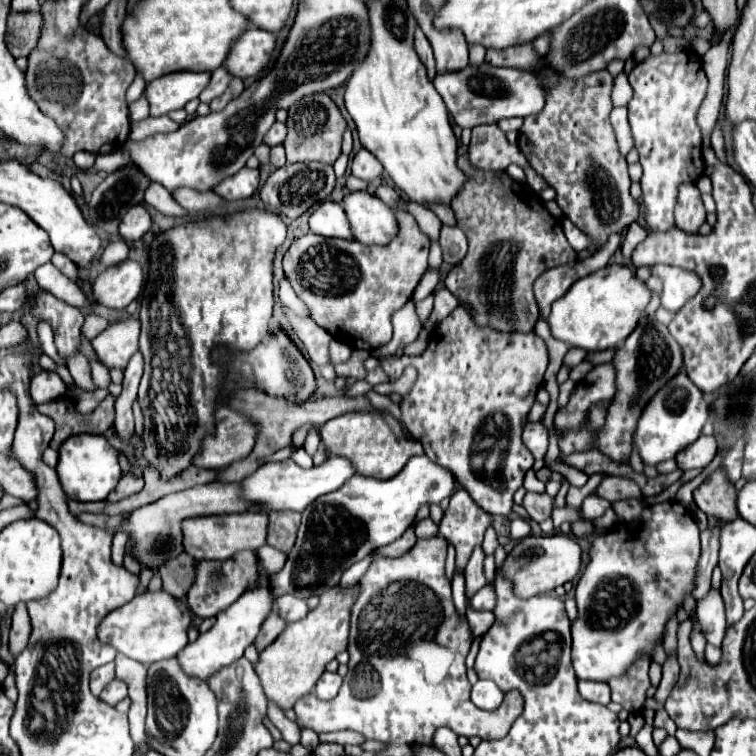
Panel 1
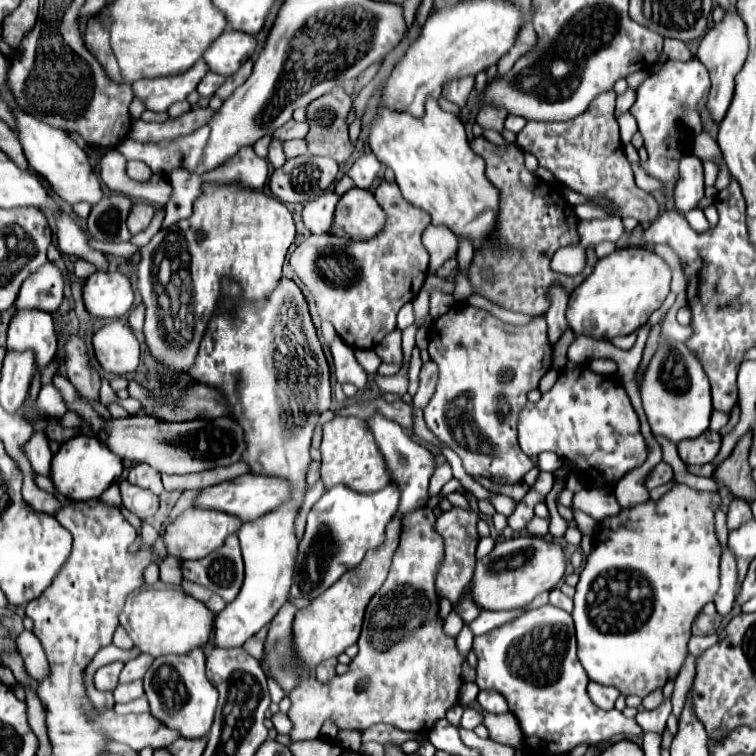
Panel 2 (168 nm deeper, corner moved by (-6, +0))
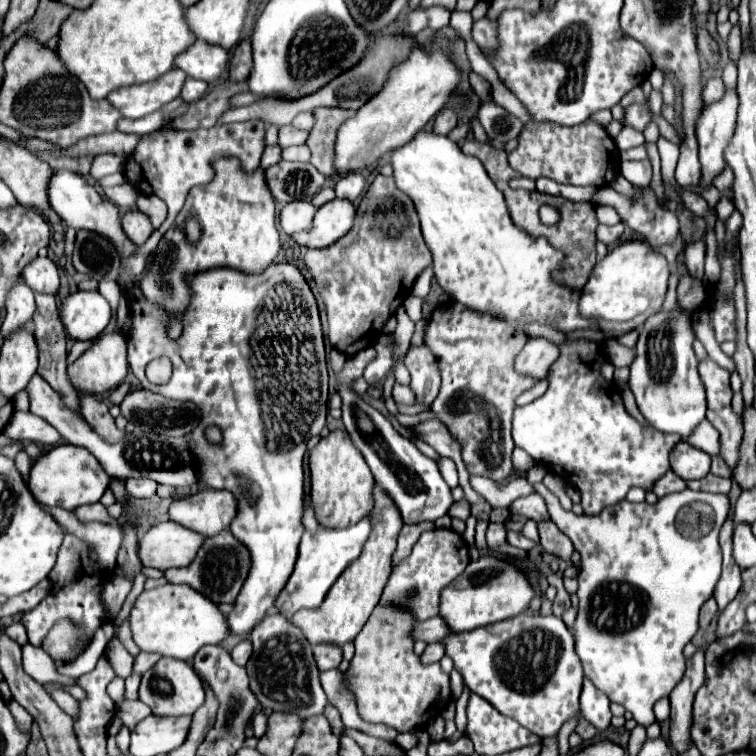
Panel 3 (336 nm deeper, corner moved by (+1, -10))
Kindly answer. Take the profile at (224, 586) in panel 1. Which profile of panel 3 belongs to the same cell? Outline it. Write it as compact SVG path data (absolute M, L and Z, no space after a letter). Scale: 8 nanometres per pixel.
M224 530L216 536L210 536L202 542L196 558L192 560L192 564L184 566L184 568L172 568L164 572L164 578L172 584L188 584L194 590L202 592L206 598L210 598L212 602L220 604L220 602L234 602L246 576L250 570L250 552L248 548L232 536L230 530Z

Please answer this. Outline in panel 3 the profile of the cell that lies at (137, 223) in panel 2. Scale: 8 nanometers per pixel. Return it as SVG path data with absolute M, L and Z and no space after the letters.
M128 210L122 216L122 228L128 234L128 238L138 246L142 246L150 238L150 234L154 232L150 218L146 214L142 214L140 210Z

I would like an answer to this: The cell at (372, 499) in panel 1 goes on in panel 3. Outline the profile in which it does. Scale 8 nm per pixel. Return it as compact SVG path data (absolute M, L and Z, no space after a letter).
M362 518L358 524L342 528L342 530L320 528L312 536L308 532L304 532L304 536L300 540L300 546L298 546L298 558L296 558L294 572L292 572L290 580L286 582L286 586L280 590L280 594L276 596L276 602L274 602L278 612L290 622L294 612L298 612L300 608L318 608L322 604L326 592L330 590L330 586L342 574L342 570L352 560L356 560L356 556L360 556L362 546L364 546L370 530L372 530L370 520Z

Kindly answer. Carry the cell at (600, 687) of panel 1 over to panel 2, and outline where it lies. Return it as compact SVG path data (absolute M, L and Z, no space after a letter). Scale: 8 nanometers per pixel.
M589 682L587 692L589 692L589 698L603 710L611 710L619 696L619 690L615 690L613 686L603 686L603 684L595 684L595 682Z

